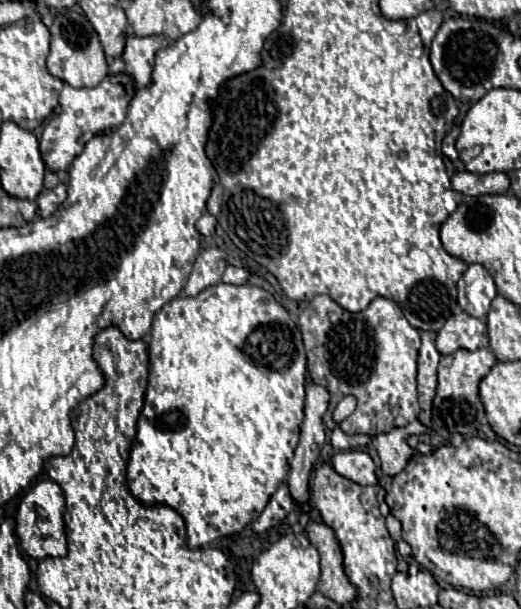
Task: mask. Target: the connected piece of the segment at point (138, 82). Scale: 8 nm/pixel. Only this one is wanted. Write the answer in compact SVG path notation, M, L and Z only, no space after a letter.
M133 34L127 36L123 62L125 62L125 72L133 78L136 89L151 85L155 54L165 46L167 46L165 36L145 36L145 38Z

